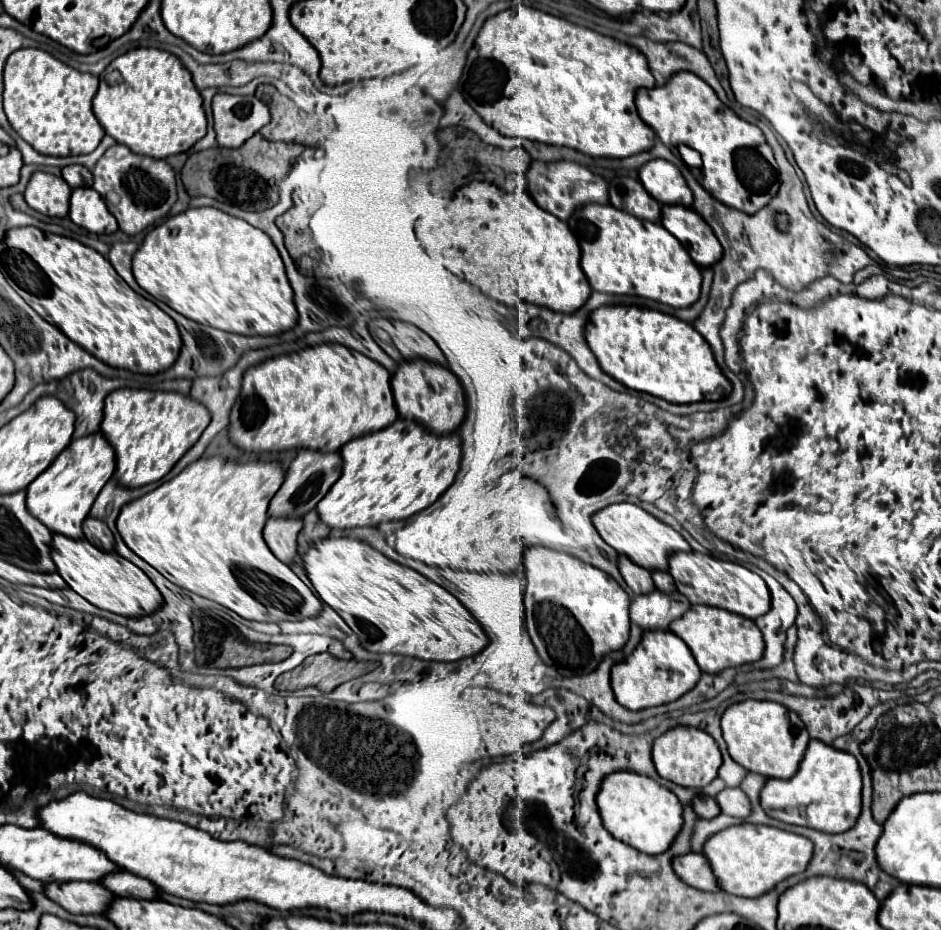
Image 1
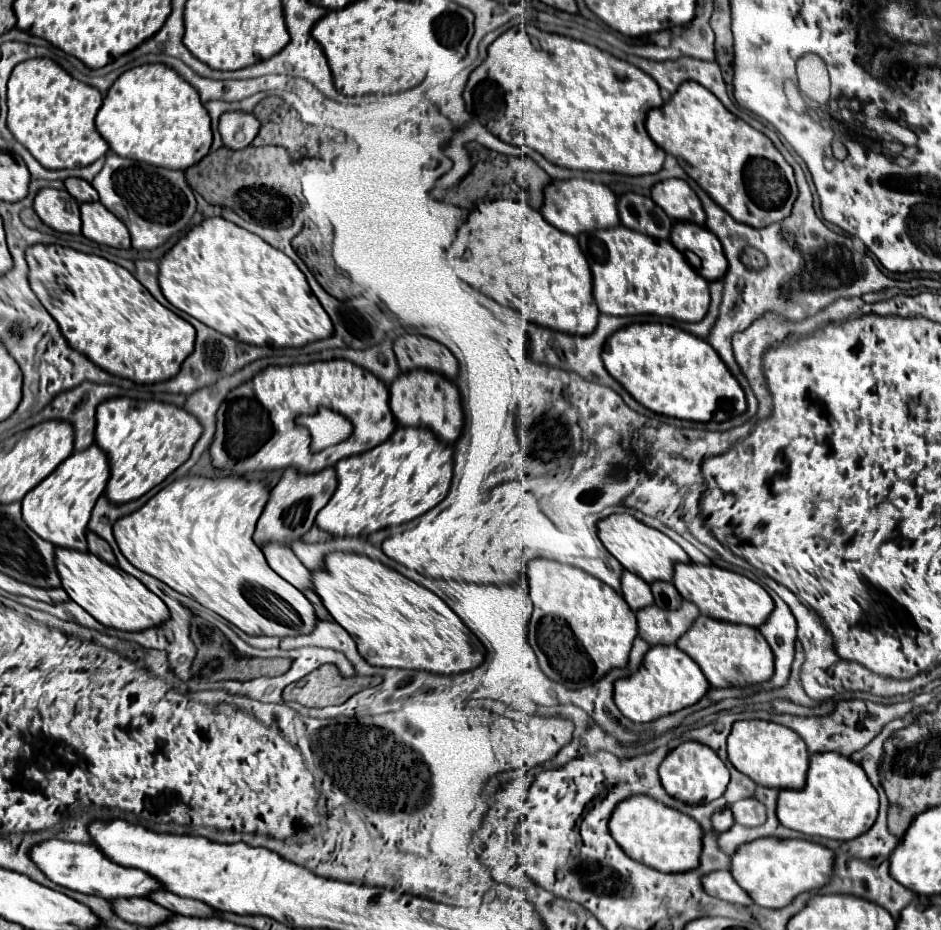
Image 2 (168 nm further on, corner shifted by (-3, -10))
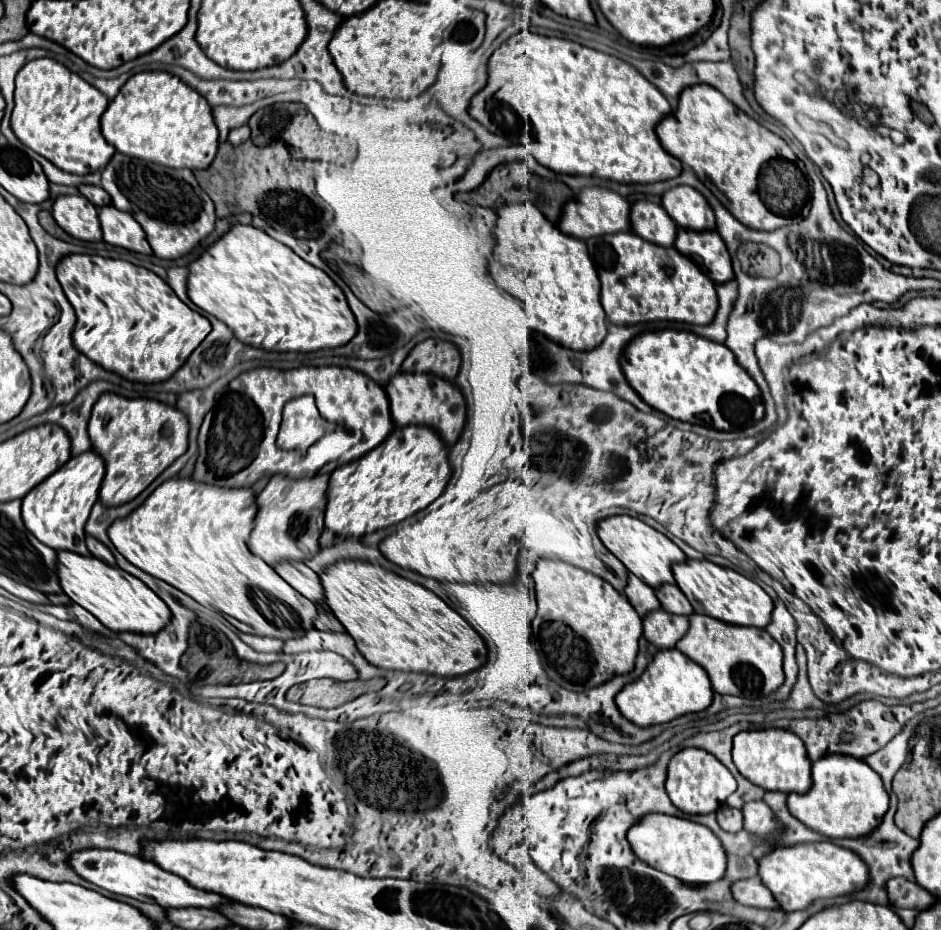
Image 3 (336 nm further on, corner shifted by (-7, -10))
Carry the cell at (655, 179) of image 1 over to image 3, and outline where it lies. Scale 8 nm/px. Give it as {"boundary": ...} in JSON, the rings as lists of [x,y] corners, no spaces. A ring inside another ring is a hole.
{"boundary":[[[677,186],[663,194],[663,208],[677,226],[687,230],[715,230],[715,214],[695,188]]]}

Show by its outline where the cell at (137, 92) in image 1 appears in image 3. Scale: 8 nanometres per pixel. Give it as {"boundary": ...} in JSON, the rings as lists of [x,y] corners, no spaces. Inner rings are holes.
{"boundary":[[[167,72],[131,76],[101,116],[101,130],[117,152],[169,168],[209,168],[219,144],[219,130],[205,98]]]}

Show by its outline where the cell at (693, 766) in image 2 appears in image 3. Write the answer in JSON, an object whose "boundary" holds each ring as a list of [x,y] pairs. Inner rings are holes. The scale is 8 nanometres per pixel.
{"boundary":[[[683,748],[669,762],[665,788],[667,788],[667,796],[681,812],[709,814],[709,812],[719,810],[725,804],[729,794],[735,792],[737,784],[735,784],[735,778],[731,776],[731,772],[709,752],[705,752],[701,748]]]}

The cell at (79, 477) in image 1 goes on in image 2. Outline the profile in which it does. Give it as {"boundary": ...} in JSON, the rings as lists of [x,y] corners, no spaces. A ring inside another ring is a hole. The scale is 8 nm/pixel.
{"boundary":[[[97,444],[89,446],[83,452],[73,452],[61,466],[57,466],[57,470],[53,470],[49,478],[45,478],[45,482],[39,482],[23,498],[25,524],[53,546],[87,552],[87,522],[97,498],[103,494],[109,482],[109,474],[107,456]]]}

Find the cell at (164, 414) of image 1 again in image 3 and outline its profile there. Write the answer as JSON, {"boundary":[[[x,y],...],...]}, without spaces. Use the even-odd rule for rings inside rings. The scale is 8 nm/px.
{"boundary":[[[107,392],[95,402],[87,426],[93,452],[105,460],[105,478],[99,500],[105,506],[121,506],[137,498],[167,466],[187,450],[189,422],[181,410],[151,398],[123,398]]]}

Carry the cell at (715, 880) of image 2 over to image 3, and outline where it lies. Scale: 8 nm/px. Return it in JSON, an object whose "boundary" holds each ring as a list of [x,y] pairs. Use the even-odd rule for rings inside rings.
{"boundary":[[[749,878],[749,880],[739,880],[733,884],[733,896],[737,902],[745,906],[755,906],[755,908],[779,908],[777,900],[769,890],[763,886],[759,878]]]}

